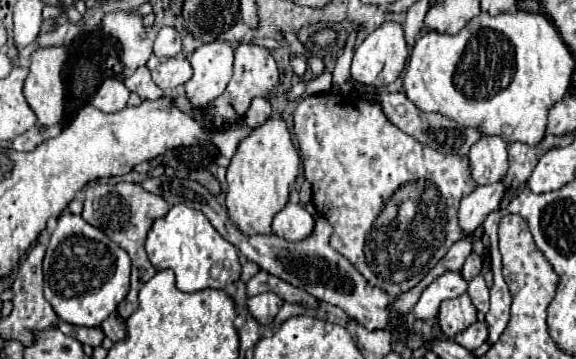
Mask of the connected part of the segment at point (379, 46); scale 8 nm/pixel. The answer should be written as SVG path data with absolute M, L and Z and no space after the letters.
M386 21L376 31L372 31L364 43L354 51L352 69L350 75L358 85L370 85L370 87L384 87L398 79L408 59L408 47L404 41L404 29L398 23Z

